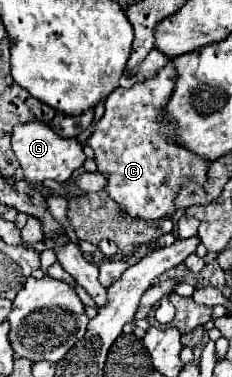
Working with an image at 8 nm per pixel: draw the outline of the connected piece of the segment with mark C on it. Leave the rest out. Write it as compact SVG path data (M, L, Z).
M168 63L150 81L130 89L118 87L118 91L106 99L104 117L88 139L88 145L96 153L98 171L106 177L104 191L130 215L140 219L162 219L172 215L172 199L182 185L182 179L188 177L198 183L206 179L208 163L194 159L190 151L182 151L182 147L174 147L174 143L166 143L166 139L158 135L158 115L170 97L174 79L176 71L172 63Z

